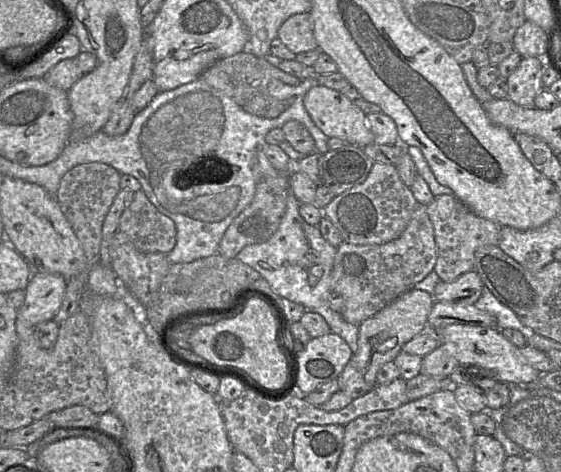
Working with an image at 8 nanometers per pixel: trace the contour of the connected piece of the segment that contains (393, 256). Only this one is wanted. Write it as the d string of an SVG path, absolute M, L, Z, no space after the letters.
M419 204L413 212L404 232L395 240L384 244L355 245L343 242L337 247L331 272L331 291L339 293L344 299L342 317L348 323L359 326L414 285L422 281L431 271L437 260L437 247L434 227L427 213L427 205Z

